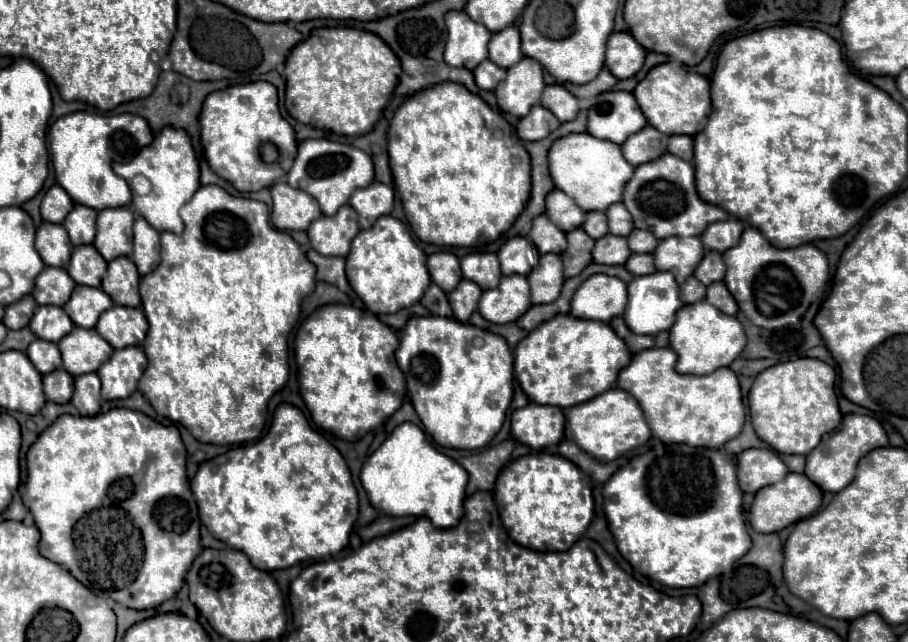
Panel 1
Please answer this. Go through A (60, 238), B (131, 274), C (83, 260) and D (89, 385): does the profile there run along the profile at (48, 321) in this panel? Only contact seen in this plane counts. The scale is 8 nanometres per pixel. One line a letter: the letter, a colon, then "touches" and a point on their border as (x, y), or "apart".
A: apart
B: apart
C: apart
D: apart

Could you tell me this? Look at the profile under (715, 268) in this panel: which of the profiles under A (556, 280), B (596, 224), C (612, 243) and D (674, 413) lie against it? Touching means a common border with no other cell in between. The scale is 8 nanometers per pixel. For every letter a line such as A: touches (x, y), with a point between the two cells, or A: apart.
A: apart
B: apart
C: apart
D: apart

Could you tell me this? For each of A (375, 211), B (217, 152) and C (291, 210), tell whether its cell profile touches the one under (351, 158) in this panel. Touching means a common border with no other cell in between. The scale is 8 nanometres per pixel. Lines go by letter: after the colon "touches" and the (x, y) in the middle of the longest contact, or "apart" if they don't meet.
A: touches (359, 187)
B: touches (293, 161)
C: touches (307, 192)

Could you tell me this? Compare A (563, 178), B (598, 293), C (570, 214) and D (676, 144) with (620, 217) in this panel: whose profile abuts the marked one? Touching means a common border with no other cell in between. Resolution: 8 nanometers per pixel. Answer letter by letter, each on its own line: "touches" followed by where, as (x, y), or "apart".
A: touches (612, 203)
B: apart
C: apart
D: apart

